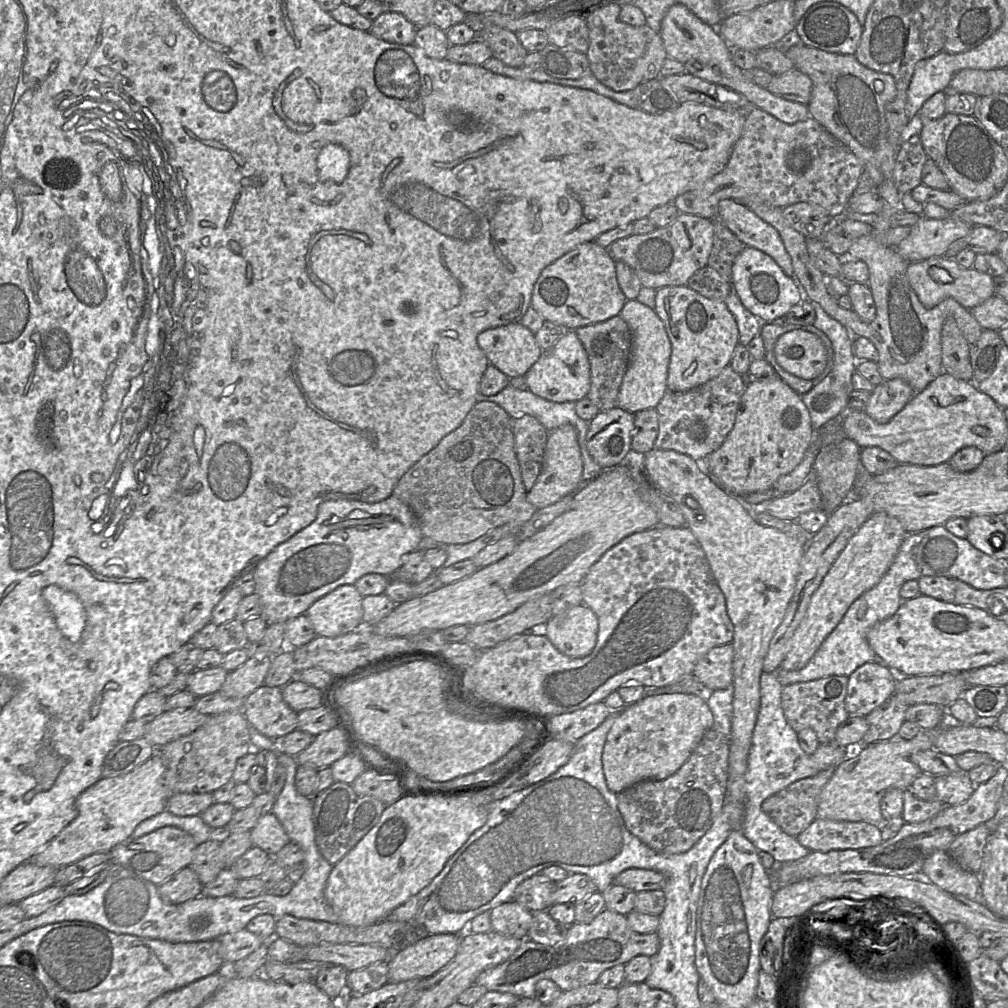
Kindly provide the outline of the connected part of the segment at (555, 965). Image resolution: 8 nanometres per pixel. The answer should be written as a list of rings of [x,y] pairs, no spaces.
[[[605,908],[589,923],[575,922],[570,925],[565,940],[555,946],[543,945],[526,938],[507,960],[481,972],[473,984],[484,986],[488,991],[507,992],[518,997],[534,997],[537,982],[541,979],[550,979],[562,991],[567,991],[595,983],[606,969],[619,964],[625,965],[638,955],[651,957],[658,952],[659,948],[660,940],[657,932],[637,933],[629,927],[626,915]]]

